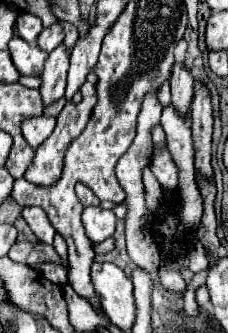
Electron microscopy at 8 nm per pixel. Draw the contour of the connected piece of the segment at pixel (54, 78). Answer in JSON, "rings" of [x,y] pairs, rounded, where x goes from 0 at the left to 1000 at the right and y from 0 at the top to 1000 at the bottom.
{"rings":[[[263,132],[246,150],[219,156],[193,216],[184,216],[175,282],[184,282],[193,312],[219,312],[219,306],[281,288],[298,198],[307,198],[307,156],[281,132]]]}

